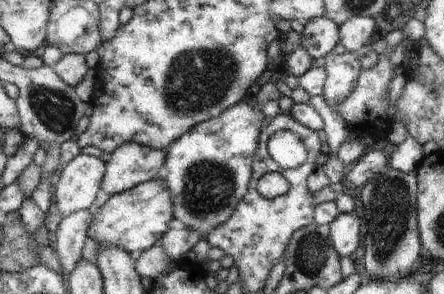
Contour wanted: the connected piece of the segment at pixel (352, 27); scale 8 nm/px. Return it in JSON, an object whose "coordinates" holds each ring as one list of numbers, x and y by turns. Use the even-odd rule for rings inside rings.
{"coordinates":[[352,16,338,25,339,43,345,52,359,52,375,38,374,19,368,16]]}

